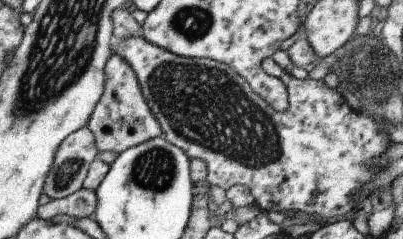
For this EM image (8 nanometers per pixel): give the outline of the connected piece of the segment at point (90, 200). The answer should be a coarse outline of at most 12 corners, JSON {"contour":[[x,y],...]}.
{"contour":[[83,188],[51,199],[35,210],[40,219],[55,214],[92,216],[96,193]]}

